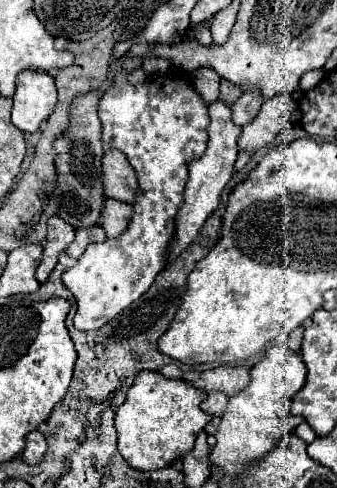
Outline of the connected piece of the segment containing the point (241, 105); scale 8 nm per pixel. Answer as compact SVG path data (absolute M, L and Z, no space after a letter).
M244 92L238 100L232 102L232 120L236 126L248 124L260 110L262 106L262 96L258 92Z

